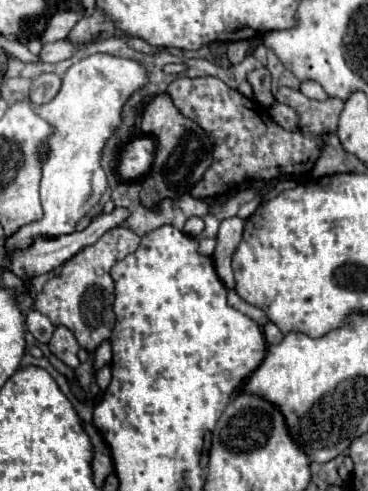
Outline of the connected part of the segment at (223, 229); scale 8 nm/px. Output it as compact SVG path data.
M233 217L223 220L220 223L217 235L217 248L213 252L213 262L217 268L219 278L223 280L223 284L233 290L235 282L233 282L233 270L231 270L231 258L241 242L244 230L244 220L239 217Z

